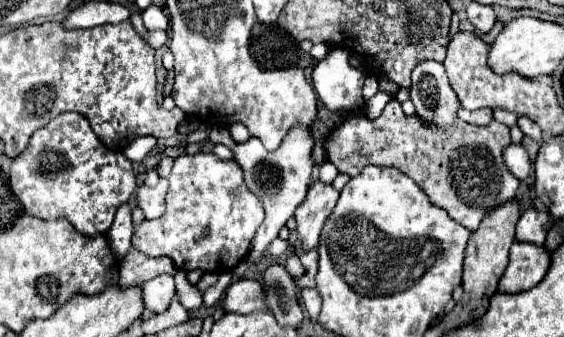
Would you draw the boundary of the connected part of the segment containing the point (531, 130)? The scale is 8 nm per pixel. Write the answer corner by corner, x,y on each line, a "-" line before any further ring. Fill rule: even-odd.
518,116
518,126
522,128
522,132
524,132
526,136
530,136
532,140
542,142
542,132
540,132
540,126
538,126
536,122
526,120
526,116

